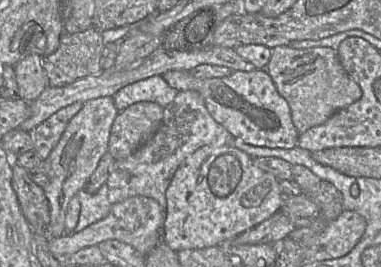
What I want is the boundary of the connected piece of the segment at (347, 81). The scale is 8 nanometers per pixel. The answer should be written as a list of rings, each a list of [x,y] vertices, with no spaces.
[[[290,45],[276,46],[271,49],[266,70],[279,94],[287,101],[292,122],[299,135],[324,124],[337,111],[358,101],[362,96],[359,85],[341,65],[338,52],[329,47],[297,50]]]

